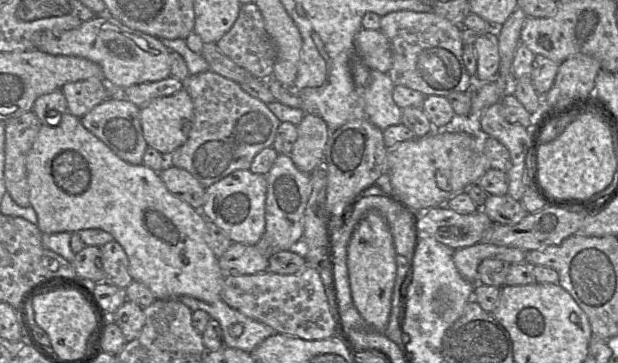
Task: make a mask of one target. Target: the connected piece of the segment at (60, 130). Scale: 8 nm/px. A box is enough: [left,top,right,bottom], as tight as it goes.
[26,111,224,303]

